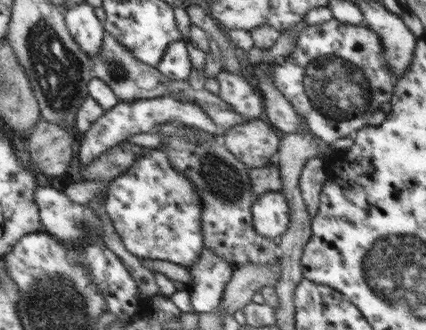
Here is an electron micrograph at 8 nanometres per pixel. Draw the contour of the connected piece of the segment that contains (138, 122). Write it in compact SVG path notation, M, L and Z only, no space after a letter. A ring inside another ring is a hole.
M163 95L152 99L139 99L132 103L119 101L100 120L90 125L88 131L81 137L78 155L80 165L86 166L90 164L92 160L96 160L108 148L126 141L126 138L130 138L134 134L152 132L154 127L166 121L180 121L182 124L208 131L208 133L216 134L220 132L220 128L214 124L205 109L200 104L190 102L190 100L180 101L172 97L172 95Z

